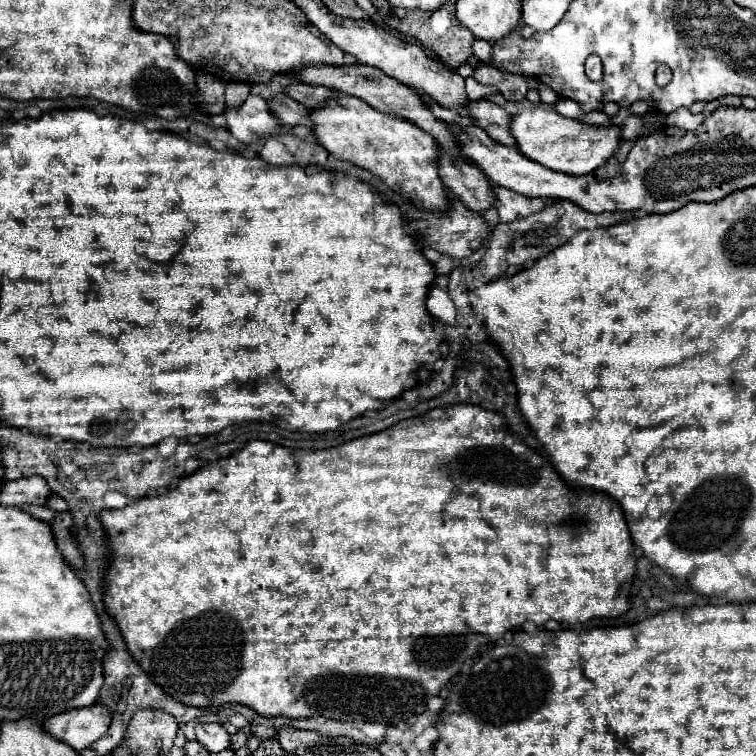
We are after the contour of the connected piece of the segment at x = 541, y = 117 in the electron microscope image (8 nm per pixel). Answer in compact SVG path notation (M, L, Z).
M535 107L529 111L521 111L513 115L511 121L511 133L519 143L519 151L553 169L567 175L587 175L595 171L601 163L607 163L615 151L621 147L621 129L617 125L585 125L577 119L569 119L559 115L555 109L543 109Z

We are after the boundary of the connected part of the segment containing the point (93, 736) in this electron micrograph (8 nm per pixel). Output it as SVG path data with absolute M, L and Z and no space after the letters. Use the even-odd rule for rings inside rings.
M101 705L65 711L43 721L41 727L57 741L67 743L75 751L83 751L105 735L105 729L109 727L109 711L101 709Z

